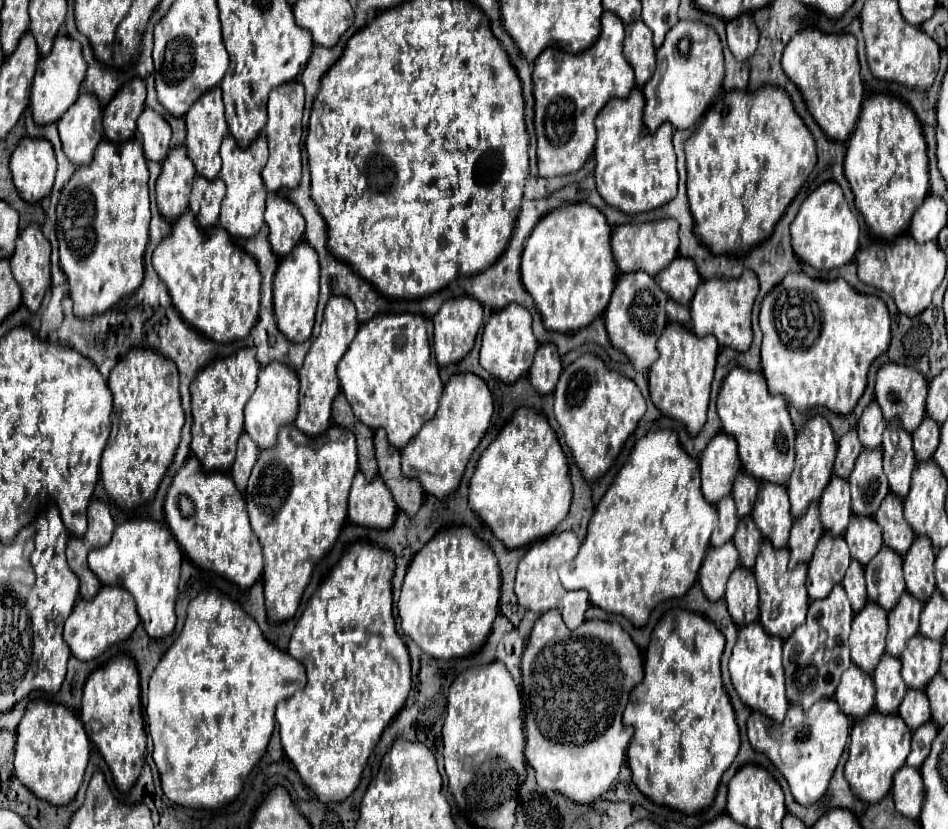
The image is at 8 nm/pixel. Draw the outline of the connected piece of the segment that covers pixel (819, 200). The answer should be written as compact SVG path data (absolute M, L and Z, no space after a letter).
M824 182L814 192L808 194L808 198L802 202L794 222L790 224L790 236L792 236L792 248L794 254L810 264L812 268L820 270L832 270L840 268L848 262L852 262L856 250L858 250L858 236L860 226L856 214L850 210L842 188L836 182Z

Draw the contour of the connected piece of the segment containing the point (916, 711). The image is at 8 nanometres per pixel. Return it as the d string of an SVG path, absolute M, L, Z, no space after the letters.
M908 690L900 708L898 708L900 718L904 718L904 722L916 730L916 726L922 726L924 722L930 720L930 704L928 698L924 694L924 690Z

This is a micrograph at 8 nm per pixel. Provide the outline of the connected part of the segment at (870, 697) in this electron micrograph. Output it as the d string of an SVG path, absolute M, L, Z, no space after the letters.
M850 664L850 668L840 678L834 698L846 716L862 718L874 710L874 694L876 690L870 674L866 674L856 664Z

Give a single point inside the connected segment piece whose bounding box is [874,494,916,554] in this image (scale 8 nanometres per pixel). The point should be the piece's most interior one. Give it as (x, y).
(898, 536)

